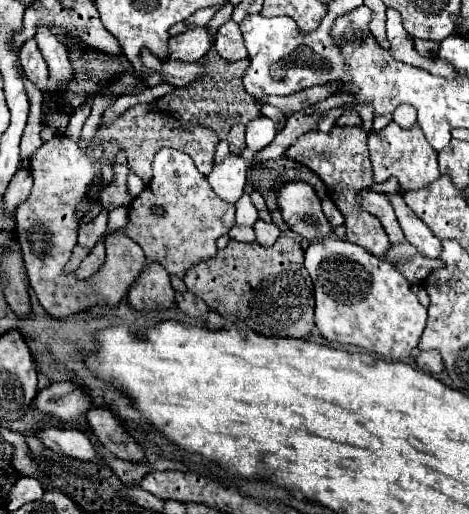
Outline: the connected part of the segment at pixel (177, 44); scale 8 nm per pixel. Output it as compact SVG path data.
M195 27L193 31L181 33L169 39L169 55L167 59L195 63L199 61L211 47L211 39L205 27Z

